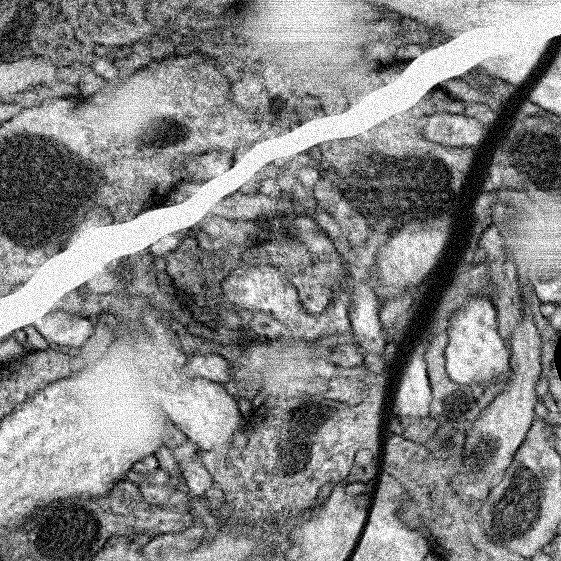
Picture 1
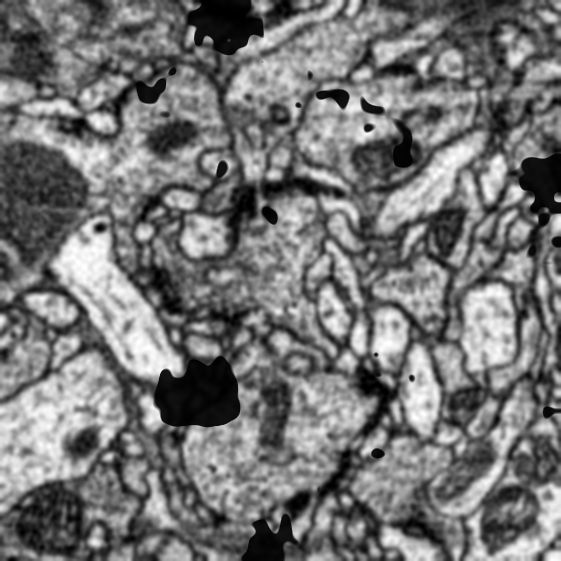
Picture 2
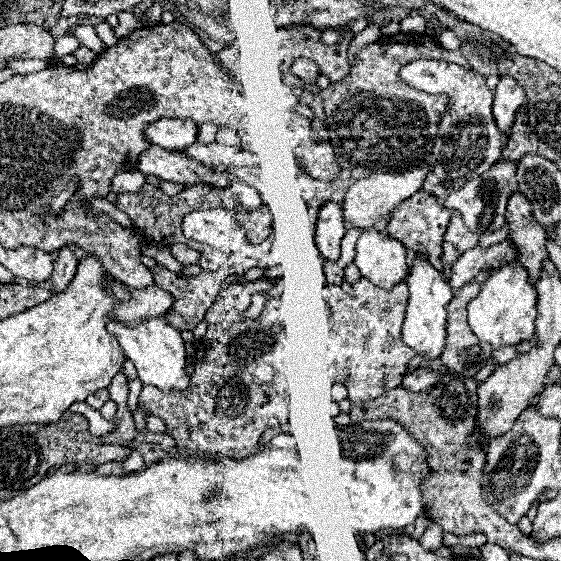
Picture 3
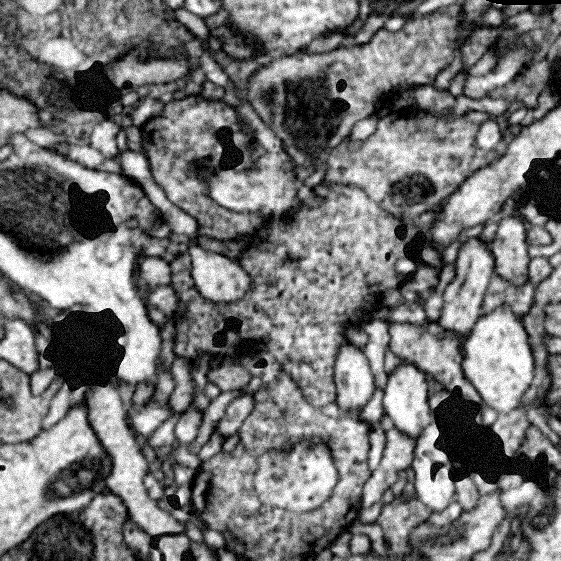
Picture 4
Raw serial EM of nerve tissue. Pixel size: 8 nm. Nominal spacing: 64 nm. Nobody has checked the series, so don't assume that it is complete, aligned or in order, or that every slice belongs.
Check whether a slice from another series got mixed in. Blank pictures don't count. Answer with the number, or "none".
none

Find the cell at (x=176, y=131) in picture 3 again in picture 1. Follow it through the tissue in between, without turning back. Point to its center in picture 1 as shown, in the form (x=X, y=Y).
(x=212, y=167)

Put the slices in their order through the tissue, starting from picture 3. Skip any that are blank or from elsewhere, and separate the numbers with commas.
3, 1, 2, 4

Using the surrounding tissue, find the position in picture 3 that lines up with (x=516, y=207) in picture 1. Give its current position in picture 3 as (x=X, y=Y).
(x=541, y=174)

